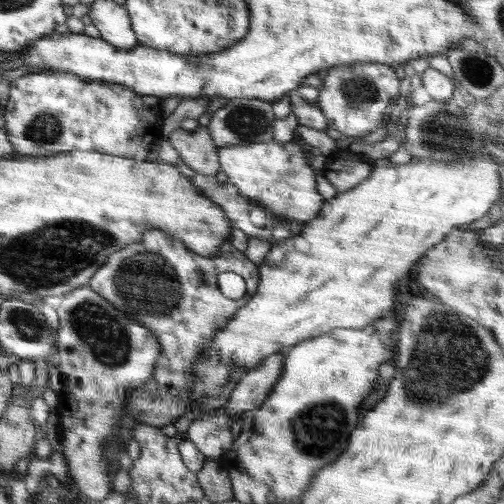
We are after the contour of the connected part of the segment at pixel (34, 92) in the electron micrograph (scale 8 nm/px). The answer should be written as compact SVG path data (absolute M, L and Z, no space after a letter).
M34 71L14 78L10 84L9 100L3 114L5 130L18 156L50 157L71 151L94 151L142 163L161 139L163 99L138 94L118 83L83 79L70 71Z

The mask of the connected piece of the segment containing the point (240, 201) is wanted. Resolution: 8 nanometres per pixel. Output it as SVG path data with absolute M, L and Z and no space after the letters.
M194 174L190 178L191 184L202 196L206 196L224 212L230 225L242 230L251 238L272 239L272 222L266 228L258 228L250 221L251 210L256 204L250 198L242 196L238 188L229 181L220 184L214 175Z

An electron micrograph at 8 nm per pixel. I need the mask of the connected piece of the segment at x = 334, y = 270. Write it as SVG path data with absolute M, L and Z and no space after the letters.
M474 158L456 162L420 160L400 166L389 159L377 160L373 172L359 186L330 198L318 217L304 225L297 235L273 244L264 264L259 266L258 291L214 334L204 348L204 357L192 364L194 382L186 394L198 400L216 398L229 382L235 366L252 371L262 364L264 357L280 349L332 329L362 329L384 317L393 307L398 281L452 229L483 218L495 206L501 184L499 163L492 158L478 158L478 162Z

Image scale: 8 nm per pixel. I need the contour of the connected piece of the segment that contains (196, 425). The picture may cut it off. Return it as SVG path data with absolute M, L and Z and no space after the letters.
M222 407L211 414L194 420L182 437L190 439L207 458L218 459L232 446L232 423L229 423L228 413Z

